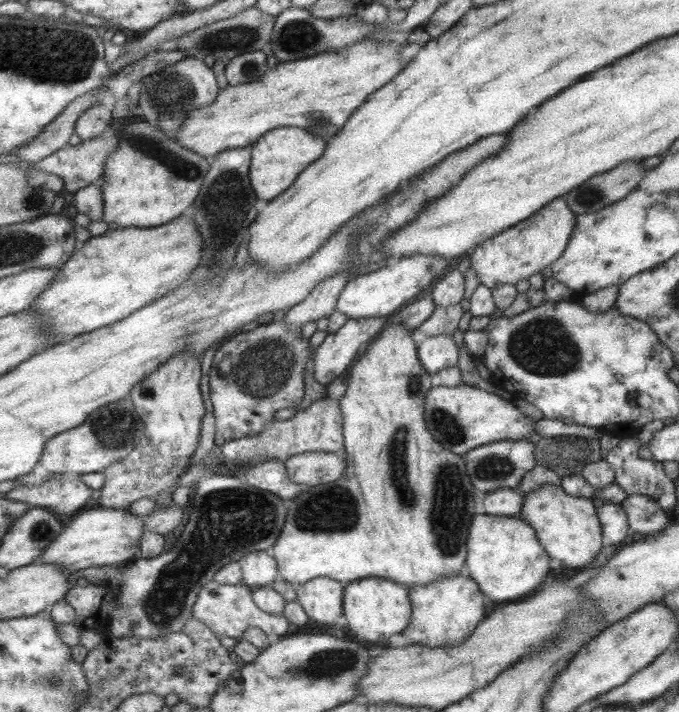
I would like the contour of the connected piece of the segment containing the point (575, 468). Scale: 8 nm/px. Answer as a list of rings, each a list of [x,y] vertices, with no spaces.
[[[575,436],[537,438],[534,452],[538,465],[556,471],[562,478],[581,474],[587,464],[602,458],[600,439]]]

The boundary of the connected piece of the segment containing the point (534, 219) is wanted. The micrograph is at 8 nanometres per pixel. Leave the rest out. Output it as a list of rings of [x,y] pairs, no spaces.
[[[563,196],[558,197],[544,205],[542,209],[532,214],[530,218],[526,218],[516,224],[516,226],[511,226],[487,238],[476,246],[475,252],[470,256],[471,268],[475,270],[480,283],[490,287],[490,289],[508,283],[516,284],[524,279],[528,280],[533,274],[540,273],[547,266],[552,266],[552,263],[555,263],[560,258],[560,255],[564,254],[569,238],[572,236],[572,230],[576,226],[576,216],[577,214],[566,203],[566,199]]]

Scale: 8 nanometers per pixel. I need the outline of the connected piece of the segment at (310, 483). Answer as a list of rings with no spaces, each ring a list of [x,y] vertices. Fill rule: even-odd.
[[[329,452],[304,453],[290,457],[287,465],[288,476],[292,475],[295,482],[310,488],[320,484],[336,483],[344,478],[348,470],[348,457],[346,453],[344,455]]]

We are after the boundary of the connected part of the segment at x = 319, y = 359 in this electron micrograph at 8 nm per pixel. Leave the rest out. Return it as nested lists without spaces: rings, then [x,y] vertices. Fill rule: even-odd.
[[[387,317],[352,318],[344,328],[329,332],[319,346],[313,362],[313,374],[325,387],[342,378],[360,356],[364,344],[380,336],[386,326]]]

